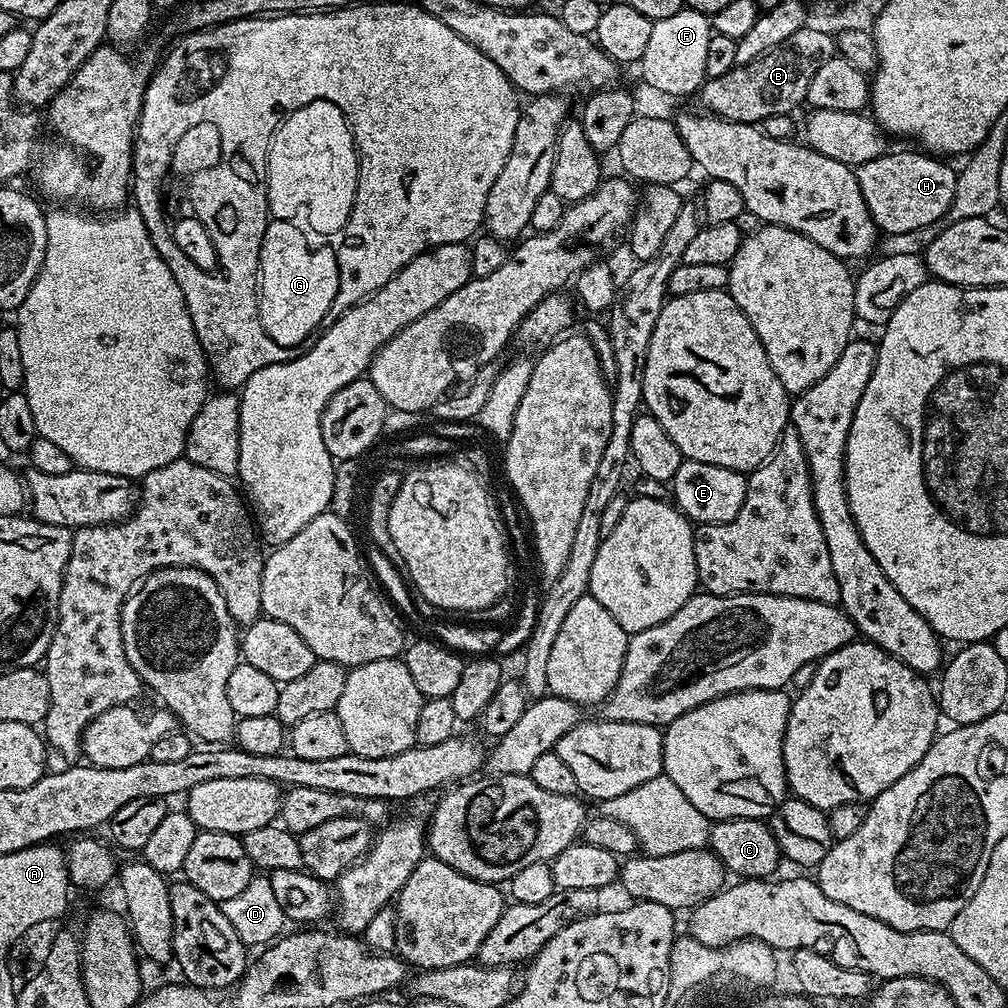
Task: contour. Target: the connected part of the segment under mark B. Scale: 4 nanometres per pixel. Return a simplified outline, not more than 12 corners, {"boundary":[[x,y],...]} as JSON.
{"boundary":[[803,28],[698,93],[705,113],[759,125],[807,101],[837,52]]}

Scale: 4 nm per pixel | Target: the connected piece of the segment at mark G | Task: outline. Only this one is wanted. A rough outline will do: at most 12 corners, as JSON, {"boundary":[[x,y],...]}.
{"boundary":[[268,224],[260,321],[299,349],[333,311],[334,250]]}

